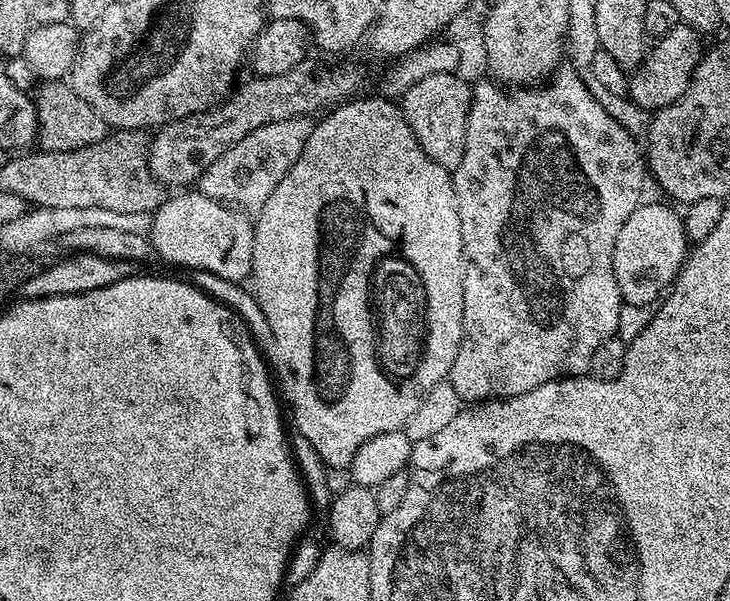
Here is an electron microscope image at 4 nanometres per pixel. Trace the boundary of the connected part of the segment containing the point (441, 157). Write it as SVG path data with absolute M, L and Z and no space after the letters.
M455 72L432 74L414 82L402 97L402 111L420 149L438 166L455 172L462 162L462 150L466 146L466 118L472 105L472 88Z

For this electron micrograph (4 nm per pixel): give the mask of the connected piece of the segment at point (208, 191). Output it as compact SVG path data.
M295 116L257 128L207 167L198 181L198 190L207 197L250 214L260 212L290 166L298 160L313 127L311 117Z

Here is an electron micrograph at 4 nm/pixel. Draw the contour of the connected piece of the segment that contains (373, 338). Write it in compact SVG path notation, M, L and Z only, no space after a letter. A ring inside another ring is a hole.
M384 236L384 240L388 240L388 244L384 244L388 252L380 256L380 264L384 264L384 268L372 268L372 276L365 279L365 309L374 367L383 380L392 380L393 389L407 380L420 362L426 335L426 301L422 282L408 260L404 259L404 268L400 268L400 272L392 272L392 268L388 268L392 260L404 258L404 255L392 241L392 236Z

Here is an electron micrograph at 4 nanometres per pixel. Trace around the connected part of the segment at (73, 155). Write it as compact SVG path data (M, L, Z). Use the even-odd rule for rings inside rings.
M112 130L108 135L104 136L98 142L94 142L90 146L85 148L79 148L78 150L66 150L65 152L46 152L44 151L44 162L40 158L40 162L36 162L36 170L34 170L34 164L32 164L32 170L30 170L30 164L28 164L28 170L22 170L22 172L28 172L28 174L60 174L60 207L97 207L105 210L119 210L121 214L142 214L143 212L155 212L156 209L164 205L166 199L165 185L156 180L152 176L152 171L148 165L148 146L150 143L150 136L147 131L144 130Z

